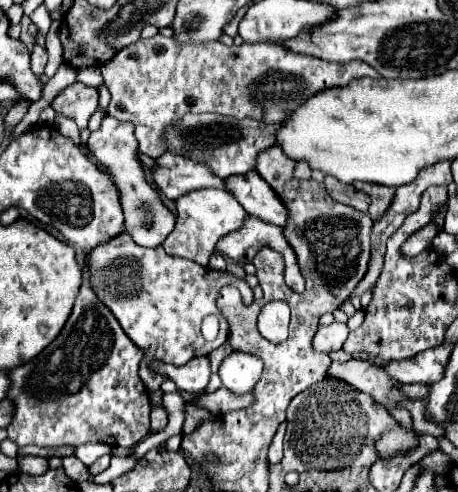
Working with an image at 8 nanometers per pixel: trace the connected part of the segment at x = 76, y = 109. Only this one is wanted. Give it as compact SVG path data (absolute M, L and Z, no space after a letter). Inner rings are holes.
M74 82L52 102L52 108L72 118L78 124L78 128L86 128L90 116L98 108L98 90L92 86Z

